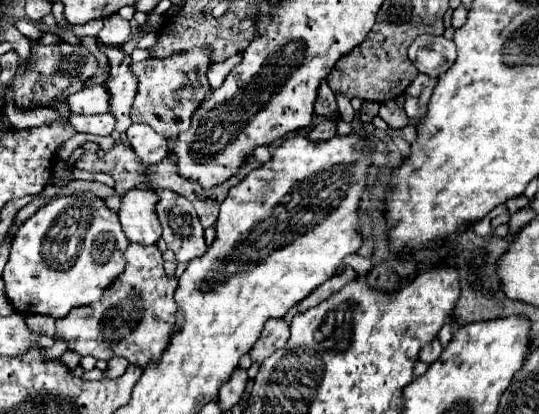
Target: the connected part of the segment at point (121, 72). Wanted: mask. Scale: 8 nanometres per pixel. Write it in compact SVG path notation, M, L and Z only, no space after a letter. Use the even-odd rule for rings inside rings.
M99 37L95 38L97 45L109 57L109 63L111 63L111 77L107 79L105 87L111 93L109 111L117 119L115 129L127 131L129 125L133 123L129 117L129 109L131 109L131 105L135 101L135 93L137 93L137 77L133 77L133 71L131 71L133 59L121 47L107 47L102 44Z

